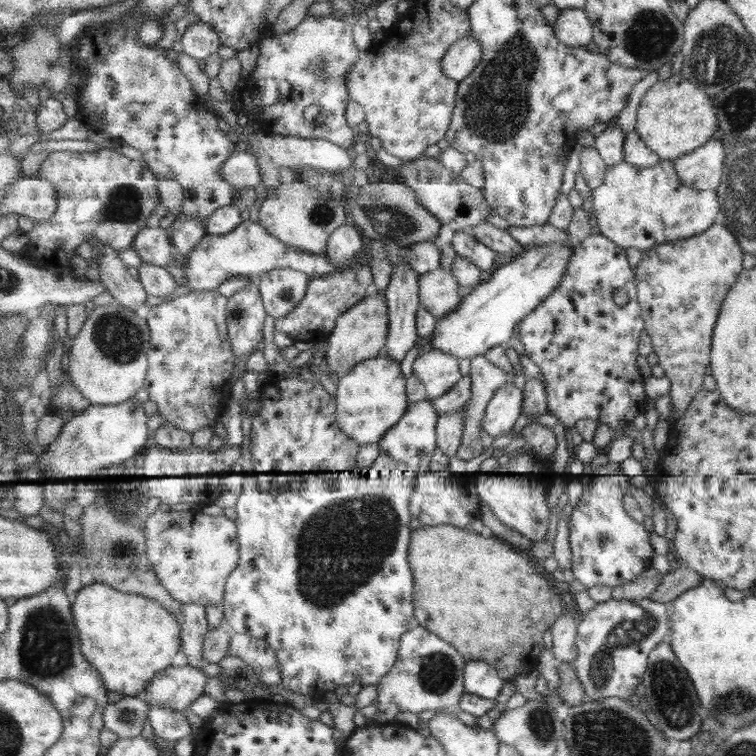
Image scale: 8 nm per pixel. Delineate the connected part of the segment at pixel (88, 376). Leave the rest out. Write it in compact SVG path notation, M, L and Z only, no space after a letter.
M117 300L96 307L87 316L69 351L68 372L92 405L123 404L132 399L148 378L149 349L152 347L148 320L137 316Z

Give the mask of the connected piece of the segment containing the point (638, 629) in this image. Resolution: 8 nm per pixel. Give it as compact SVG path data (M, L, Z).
M610 599L597 603L591 610L576 614L575 651L577 656L568 662L573 667L584 695L589 701L607 697L626 700L634 694L646 669L649 652L660 643L668 643L668 605L647 599Z

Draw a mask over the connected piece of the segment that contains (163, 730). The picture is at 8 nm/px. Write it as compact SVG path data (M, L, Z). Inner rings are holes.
M152 707L148 713L148 720L154 730L154 735L165 740L179 740L193 734L191 724L181 710Z

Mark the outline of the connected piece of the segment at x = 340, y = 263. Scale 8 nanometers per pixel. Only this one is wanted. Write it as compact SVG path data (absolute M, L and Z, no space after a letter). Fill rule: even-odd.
M342 224L328 241L328 248L326 251L327 258L330 258L338 270L343 271L352 259L363 250L363 239L359 230L354 225Z

